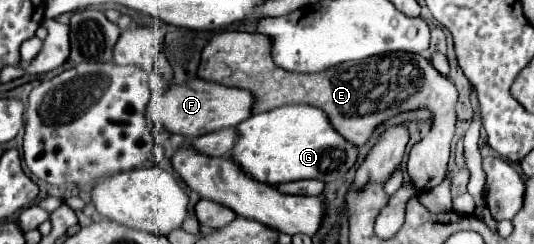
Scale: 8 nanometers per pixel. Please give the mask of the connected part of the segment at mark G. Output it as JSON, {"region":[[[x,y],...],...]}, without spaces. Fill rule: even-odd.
{"region":[[[285,105],[281,109],[257,113],[241,121],[235,129],[237,145],[233,145],[229,157],[247,177],[267,185],[297,179],[341,179],[359,153],[357,147],[345,143],[345,139],[331,127],[327,115],[311,105]]]}

